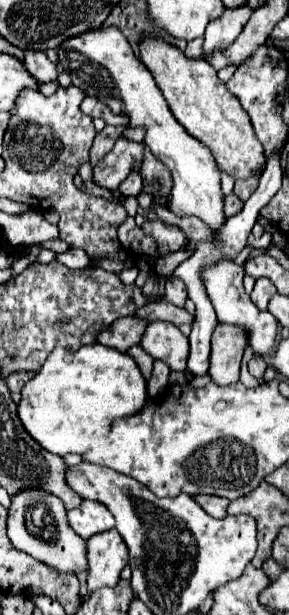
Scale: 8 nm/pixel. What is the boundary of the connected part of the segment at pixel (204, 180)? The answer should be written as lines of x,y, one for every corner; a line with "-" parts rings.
100,28
74,38
68,38
60,50
60,68
70,74
72,84
82,88
88,96
102,100
114,114
128,114
130,126
144,126
144,144
162,160
172,172
172,202
170,212
180,216
196,216
210,230
218,230
224,222
224,194
220,186
220,168
212,152
192,138
172,116
160,88
156,86
148,68
136,58
132,46
118,28

